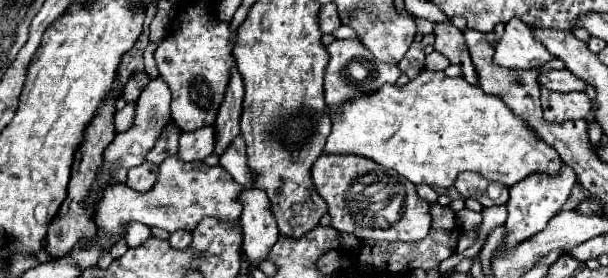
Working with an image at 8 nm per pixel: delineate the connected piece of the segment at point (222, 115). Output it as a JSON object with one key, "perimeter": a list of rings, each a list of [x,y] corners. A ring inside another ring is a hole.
{"perimeter":[[[236,67],[230,69],[230,83],[224,95],[224,101],[220,105],[220,111],[216,115],[216,149],[214,153],[220,155],[230,141],[240,135],[240,115],[242,115],[242,99],[244,99],[244,83],[242,75]]]}

